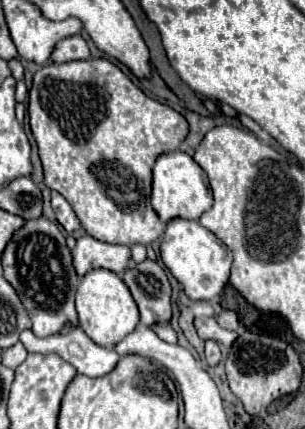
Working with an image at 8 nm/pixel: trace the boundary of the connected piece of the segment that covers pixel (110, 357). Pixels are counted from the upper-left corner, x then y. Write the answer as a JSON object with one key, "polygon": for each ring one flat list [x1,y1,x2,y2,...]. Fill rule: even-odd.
{"polygon":[[65,326,61,334,53,334,47,338,37,338,31,330,25,330,21,332,21,342,27,352,59,354,63,360,73,364,79,374,95,378,109,374,121,360,115,350,91,342,91,338,87,338,87,334,79,326]]}

